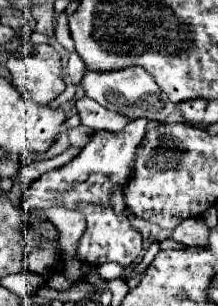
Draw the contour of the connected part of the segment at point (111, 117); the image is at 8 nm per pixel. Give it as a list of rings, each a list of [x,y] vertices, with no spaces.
[[[82,97],[76,101],[76,109],[78,115],[82,119],[82,125],[90,127],[92,131],[122,131],[126,127],[126,119],[122,119],[118,113],[106,111],[102,105],[98,105],[96,101]]]

